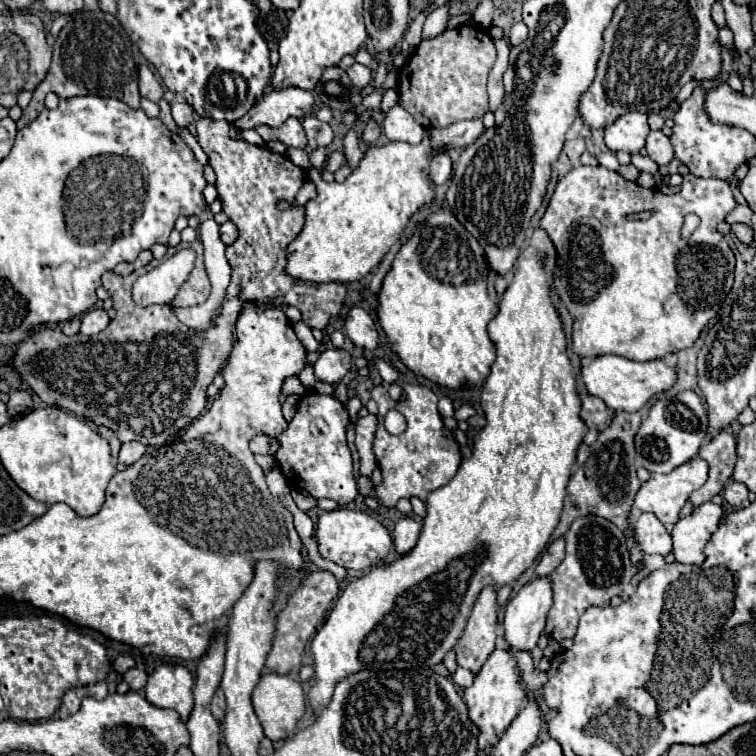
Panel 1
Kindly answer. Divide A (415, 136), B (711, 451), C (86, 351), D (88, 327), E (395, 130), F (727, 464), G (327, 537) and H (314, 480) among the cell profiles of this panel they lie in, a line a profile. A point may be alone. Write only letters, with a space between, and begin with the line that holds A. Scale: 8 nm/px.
A E
B F
C
D
G
H

